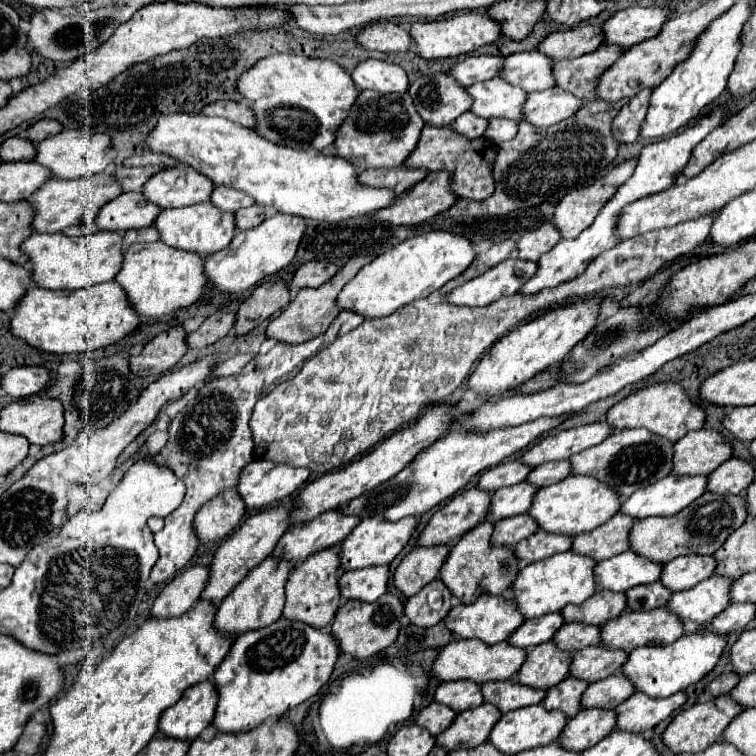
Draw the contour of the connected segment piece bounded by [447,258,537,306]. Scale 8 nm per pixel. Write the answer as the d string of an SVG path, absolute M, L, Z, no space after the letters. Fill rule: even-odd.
M519 258L503 260L495 268L487 270L485 274L455 288L449 294L447 302L459 304L459 306L487 306L499 296L509 296L519 292L519 288L535 272L537 272L537 262L519 260Z

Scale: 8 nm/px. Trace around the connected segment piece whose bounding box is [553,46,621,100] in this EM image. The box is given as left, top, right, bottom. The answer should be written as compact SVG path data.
M599 46L595 52L573 60L561 60L553 64L555 86L583 100L595 98L597 78L619 58L621 50L613 50L613 46Z

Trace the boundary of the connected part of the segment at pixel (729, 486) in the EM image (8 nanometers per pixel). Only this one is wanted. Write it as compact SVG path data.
M729 458L707 476L707 490L717 494L739 494L753 482L753 468L749 462Z

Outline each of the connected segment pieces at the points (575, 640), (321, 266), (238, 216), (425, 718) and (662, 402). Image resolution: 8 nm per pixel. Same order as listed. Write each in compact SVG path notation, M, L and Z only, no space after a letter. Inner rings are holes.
M563 624L555 634L553 634L553 644L559 646L561 650L581 650L591 644L599 644L599 626L589 626L589 624Z
M305 262L303 266L299 266L299 270L295 272L293 280L289 282L289 288L295 290L295 288L317 288L321 284L325 284L331 276L335 276L337 272L337 266L333 262Z
M253 204L245 210L237 210L235 212L235 226L237 230L247 230L247 228L255 228L265 220L265 210L259 204Z
M431 702L429 706L419 710L419 714L415 716L415 724L425 728L425 730L429 730L429 734L437 736L437 734L441 734L453 722L455 716L457 714L453 710L449 710L447 706Z
M673 382L647 386L627 398L623 398L621 402L617 402L615 406L611 406L607 410L607 424L611 428L615 428L615 430L645 428L651 434L667 438L671 442L675 442L677 438L683 438L691 430L701 430L703 422L705 422L705 412L685 396L685 392L679 384L673 384Z

